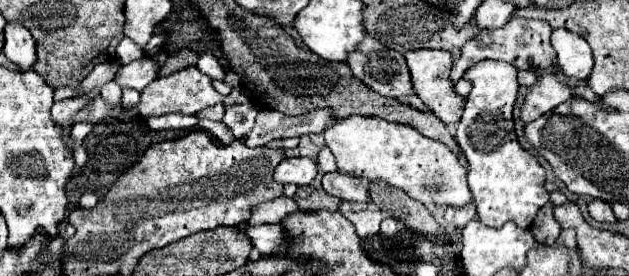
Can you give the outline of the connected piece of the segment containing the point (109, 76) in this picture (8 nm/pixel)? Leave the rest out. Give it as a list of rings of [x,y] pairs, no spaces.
[[[106,61],[106,63],[96,65],[94,71],[82,81],[82,93],[88,95],[90,89],[94,89],[98,85],[104,85],[106,81],[112,81],[118,69],[120,69],[120,63],[118,61]]]

